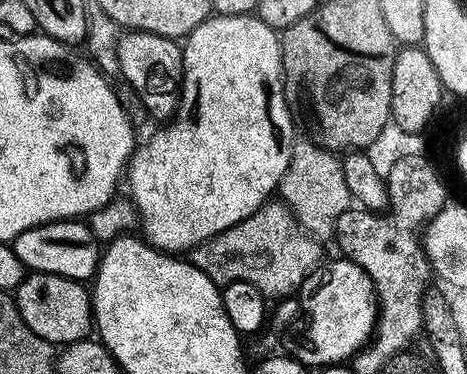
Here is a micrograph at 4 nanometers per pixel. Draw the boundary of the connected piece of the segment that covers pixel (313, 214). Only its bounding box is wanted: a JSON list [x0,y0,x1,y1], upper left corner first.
[277,138,353,246]

